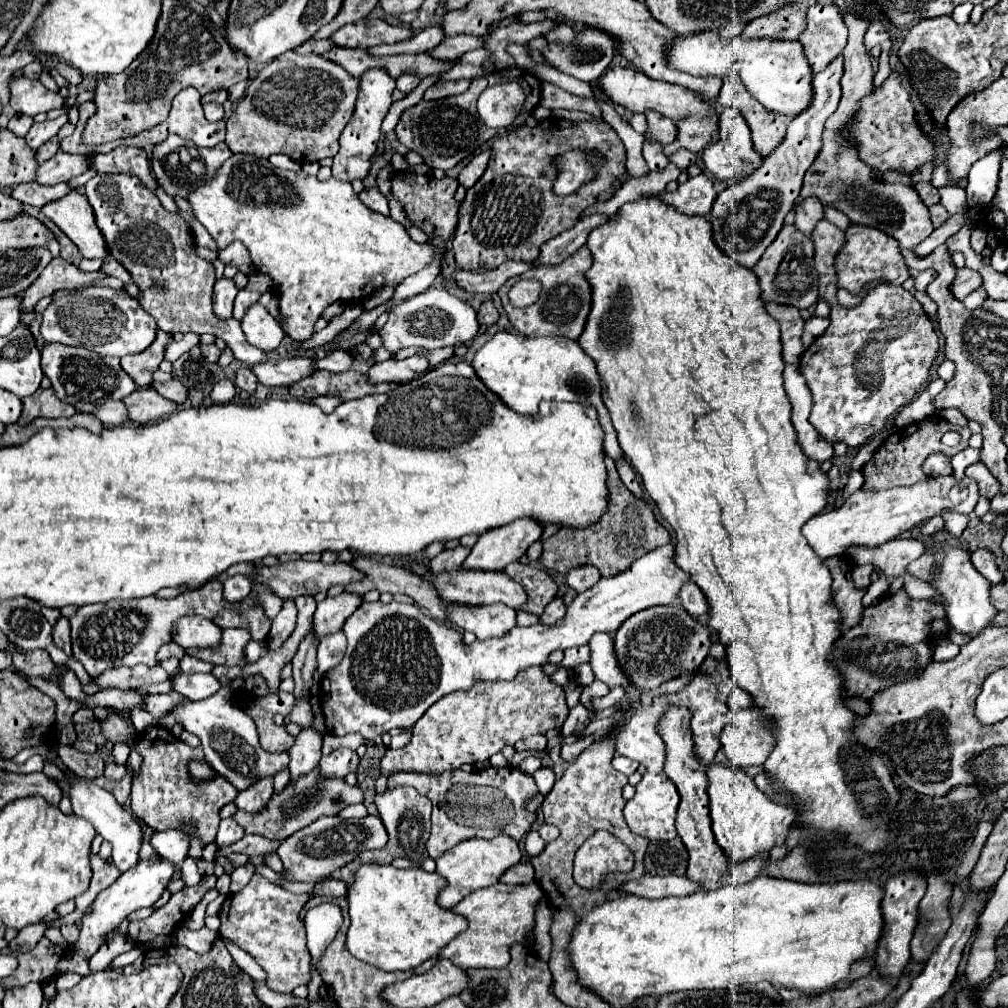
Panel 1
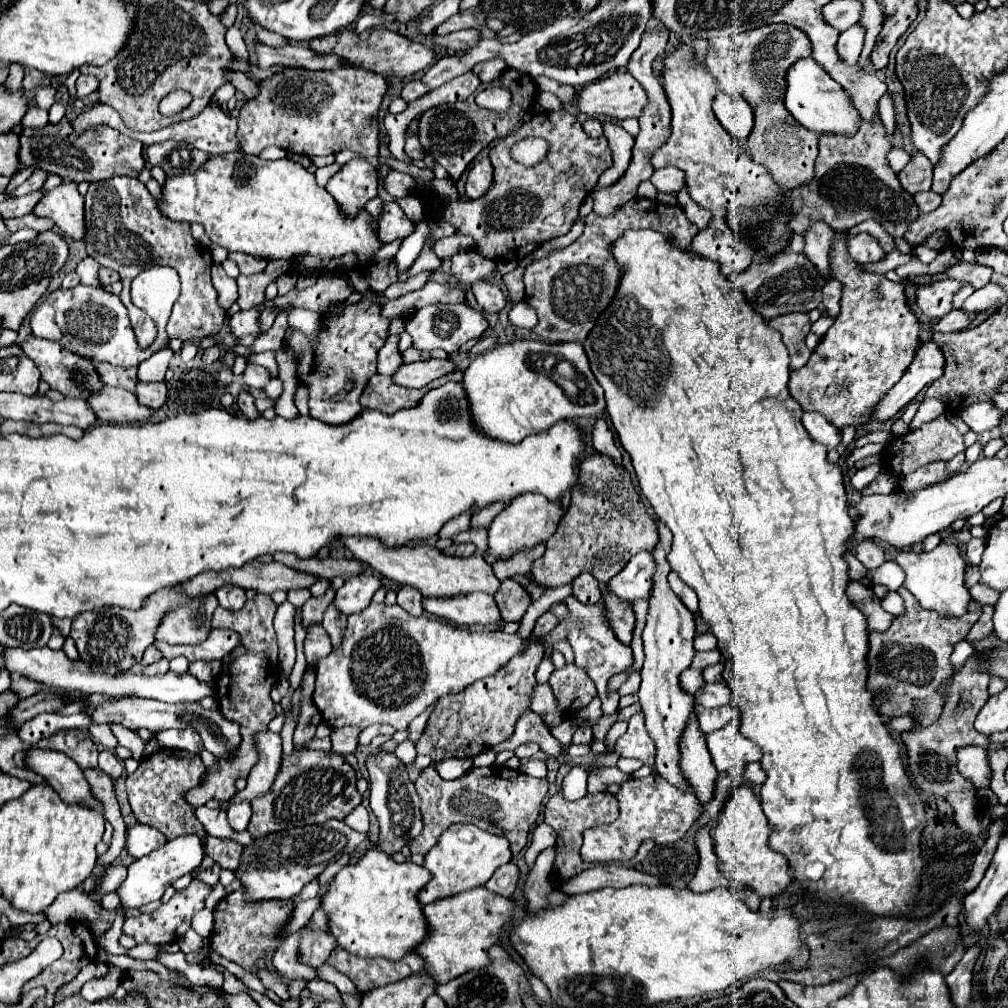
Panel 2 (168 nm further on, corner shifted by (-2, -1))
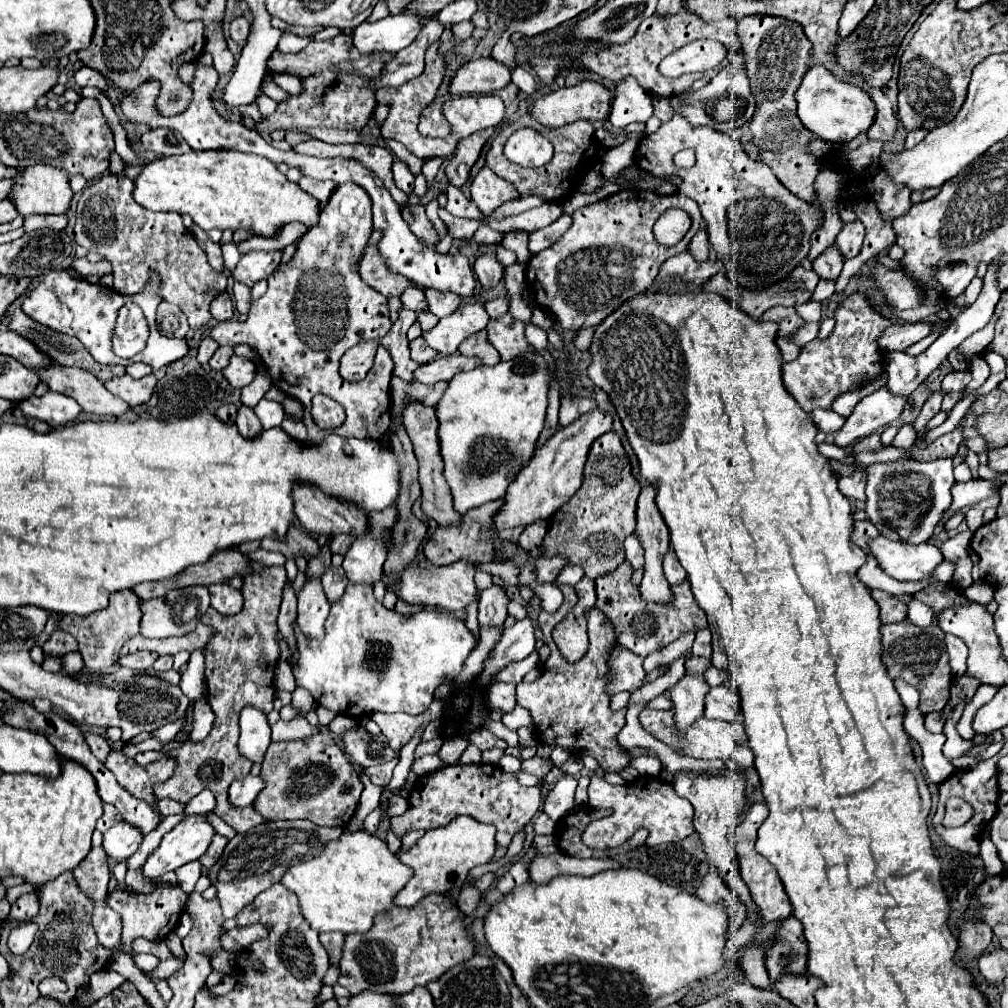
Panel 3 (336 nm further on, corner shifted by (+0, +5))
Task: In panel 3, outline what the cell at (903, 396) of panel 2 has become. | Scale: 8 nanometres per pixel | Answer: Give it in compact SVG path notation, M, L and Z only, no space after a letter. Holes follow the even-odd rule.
M887 387L867 395L857 403L853 413L847 417L845 425L837 431L835 435L835 445L837 447L847 447L853 445L855 441L871 435L873 431L889 425L891 421L899 419L905 397L897 397L889 393Z

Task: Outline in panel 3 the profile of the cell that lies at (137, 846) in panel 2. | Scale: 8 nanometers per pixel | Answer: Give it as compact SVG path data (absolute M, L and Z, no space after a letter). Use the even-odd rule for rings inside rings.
M121 821L103 833L101 847L105 849L109 857L123 861L123 859L129 859L137 851L137 847L141 845L141 839L143 835L139 829Z

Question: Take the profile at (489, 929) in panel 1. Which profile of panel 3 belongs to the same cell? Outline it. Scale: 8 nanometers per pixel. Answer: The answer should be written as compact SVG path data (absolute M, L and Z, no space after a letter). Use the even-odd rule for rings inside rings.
M427 895L415 907L393 907L375 917L375 927L367 933L345 935L343 957L339 961L339 985L351 993L365 989L377 993L403 995L417 985L439 979L447 969L473 957L475 947L463 927L463 913L445 895Z

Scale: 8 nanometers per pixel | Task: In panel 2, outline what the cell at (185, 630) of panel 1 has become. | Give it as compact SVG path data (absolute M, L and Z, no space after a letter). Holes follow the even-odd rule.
M211 597L211 599L207 599L207 603L197 605L197 601L193 601L187 607L179 607L177 611L169 611L159 625L155 639L171 643L171 645L203 643L209 637L211 615L213 615L215 607L217 607L215 597Z

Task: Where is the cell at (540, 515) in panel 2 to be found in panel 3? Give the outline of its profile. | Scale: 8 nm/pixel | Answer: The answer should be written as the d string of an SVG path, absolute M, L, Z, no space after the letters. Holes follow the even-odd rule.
M599 407L591 409L591 413L581 415L567 427L553 433L545 445L541 445L533 459L521 469L517 479L509 485L505 495L503 509L495 515L497 529L511 529L511 527L527 527L537 519L549 519L563 503L567 503L573 493L583 483L583 465L587 461L587 453L595 439L603 433L611 431L613 417Z

